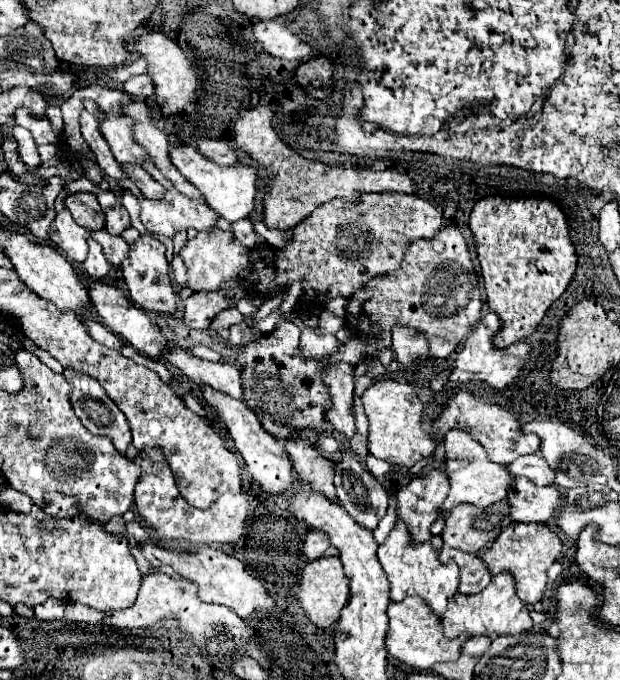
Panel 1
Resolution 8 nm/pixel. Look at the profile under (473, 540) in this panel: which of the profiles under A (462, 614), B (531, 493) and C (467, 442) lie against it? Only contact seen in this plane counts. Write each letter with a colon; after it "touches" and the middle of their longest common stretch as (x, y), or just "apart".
A: apart
B: touches (508, 511)
C: touches (474, 505)

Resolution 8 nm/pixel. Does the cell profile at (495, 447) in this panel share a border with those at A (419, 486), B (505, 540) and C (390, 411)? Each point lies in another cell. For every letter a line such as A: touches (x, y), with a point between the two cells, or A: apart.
A: apart
B: apart
C: touches (433, 439)

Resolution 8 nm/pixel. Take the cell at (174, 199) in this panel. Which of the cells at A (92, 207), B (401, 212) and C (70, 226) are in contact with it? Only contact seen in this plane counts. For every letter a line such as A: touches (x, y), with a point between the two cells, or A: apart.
A: apart
B: touches (206, 230)
C: apart

